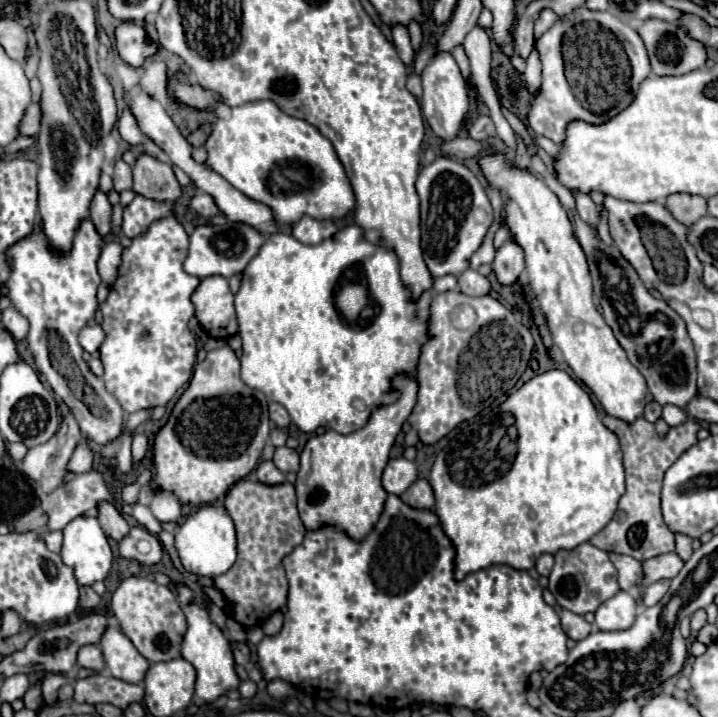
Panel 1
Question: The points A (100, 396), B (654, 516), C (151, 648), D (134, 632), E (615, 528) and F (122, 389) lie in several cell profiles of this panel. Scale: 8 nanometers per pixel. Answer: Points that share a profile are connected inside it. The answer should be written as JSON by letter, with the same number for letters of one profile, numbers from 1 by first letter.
{"A":1,"B":2,"C":3,"D":3,"E":2,"F":4}

